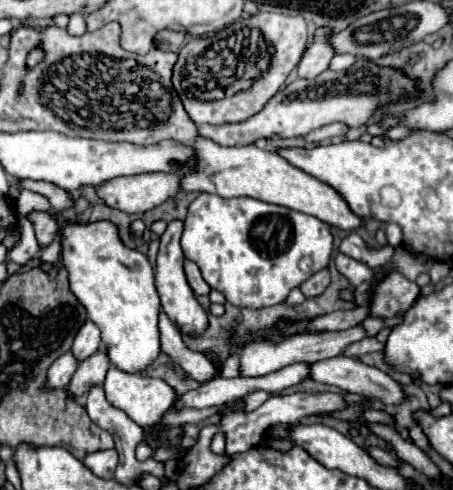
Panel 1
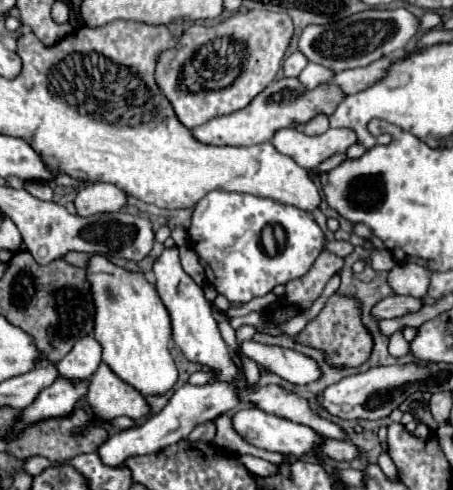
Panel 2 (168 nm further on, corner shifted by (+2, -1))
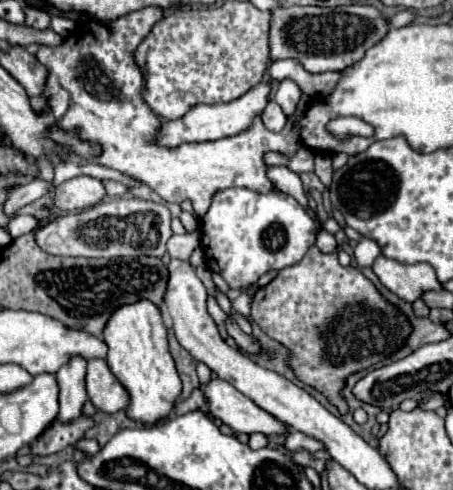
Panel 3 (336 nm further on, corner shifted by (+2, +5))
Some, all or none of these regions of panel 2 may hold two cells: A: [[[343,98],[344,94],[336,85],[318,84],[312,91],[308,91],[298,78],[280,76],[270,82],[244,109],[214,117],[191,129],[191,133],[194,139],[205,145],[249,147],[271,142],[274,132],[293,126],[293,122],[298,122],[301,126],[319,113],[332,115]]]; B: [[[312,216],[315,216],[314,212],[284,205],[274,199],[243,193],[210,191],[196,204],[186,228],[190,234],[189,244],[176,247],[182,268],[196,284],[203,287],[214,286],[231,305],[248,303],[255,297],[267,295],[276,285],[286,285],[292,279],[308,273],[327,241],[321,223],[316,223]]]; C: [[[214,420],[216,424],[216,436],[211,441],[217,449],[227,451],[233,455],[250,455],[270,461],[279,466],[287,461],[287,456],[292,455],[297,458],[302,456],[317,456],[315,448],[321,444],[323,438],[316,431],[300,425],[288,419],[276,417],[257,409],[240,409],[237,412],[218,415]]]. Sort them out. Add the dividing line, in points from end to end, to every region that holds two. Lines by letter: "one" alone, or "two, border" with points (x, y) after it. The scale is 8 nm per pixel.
A: one
B: two, border (190, 243), (203, 268), (206, 284)
C: two, border (230, 415), (232, 427), (247, 442), (261, 448), (281, 452), (286, 456)

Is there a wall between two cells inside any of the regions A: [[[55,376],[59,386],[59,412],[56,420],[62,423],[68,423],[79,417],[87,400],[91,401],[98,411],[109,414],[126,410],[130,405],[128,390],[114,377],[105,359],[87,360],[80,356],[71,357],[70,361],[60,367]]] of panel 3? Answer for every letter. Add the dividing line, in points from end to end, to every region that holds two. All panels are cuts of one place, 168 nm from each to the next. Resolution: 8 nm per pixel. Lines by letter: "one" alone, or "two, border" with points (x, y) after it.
A: two, border (87, 360), (84, 386), (88, 399)

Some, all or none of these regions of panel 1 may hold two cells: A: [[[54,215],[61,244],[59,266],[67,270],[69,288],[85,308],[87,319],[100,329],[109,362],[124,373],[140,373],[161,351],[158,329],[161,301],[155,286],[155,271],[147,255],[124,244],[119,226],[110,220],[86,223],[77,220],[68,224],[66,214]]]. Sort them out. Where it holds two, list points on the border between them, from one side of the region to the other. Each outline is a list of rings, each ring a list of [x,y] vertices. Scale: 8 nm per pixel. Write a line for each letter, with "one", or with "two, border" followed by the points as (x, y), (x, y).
A: one

